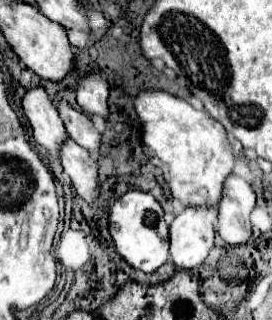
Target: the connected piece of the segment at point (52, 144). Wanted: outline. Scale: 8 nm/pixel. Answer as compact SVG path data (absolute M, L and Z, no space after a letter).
M36 85L26 89L22 97L22 107L24 107L24 115L32 125L34 139L40 145L44 145L50 155L56 157L58 147L62 139L68 139L68 133L64 129L62 119L58 117L54 103L48 99L48 93L44 91L44 87Z

